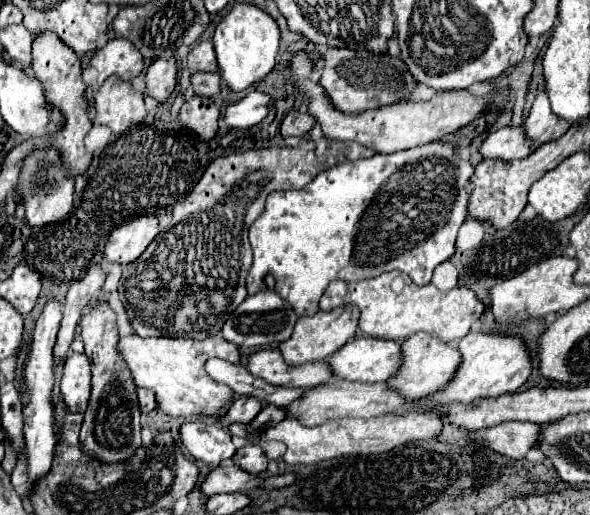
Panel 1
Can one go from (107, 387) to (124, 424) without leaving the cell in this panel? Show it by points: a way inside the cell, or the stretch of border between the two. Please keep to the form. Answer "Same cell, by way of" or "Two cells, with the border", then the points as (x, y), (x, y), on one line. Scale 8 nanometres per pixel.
Same cell, by way of (124, 402)

